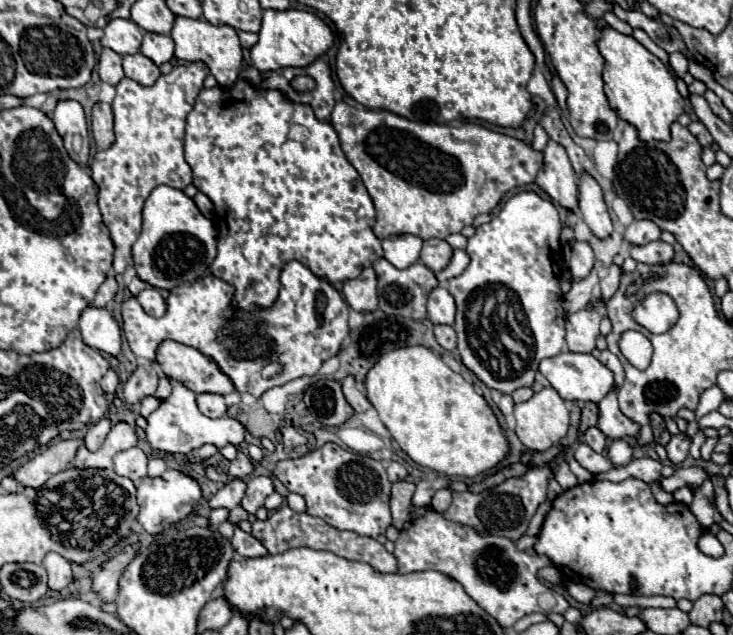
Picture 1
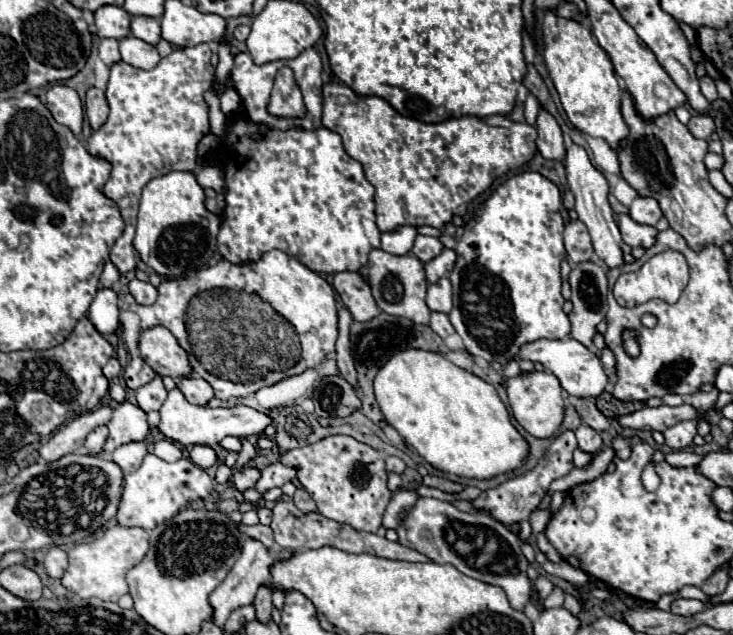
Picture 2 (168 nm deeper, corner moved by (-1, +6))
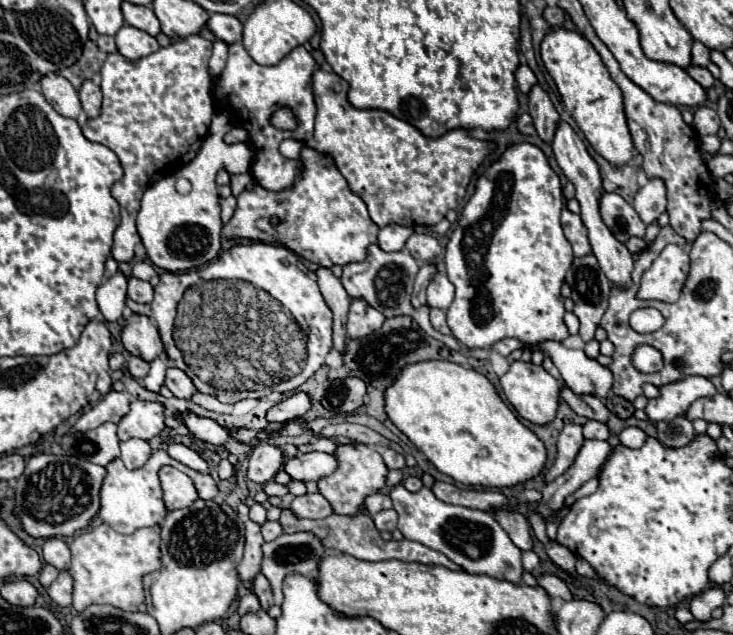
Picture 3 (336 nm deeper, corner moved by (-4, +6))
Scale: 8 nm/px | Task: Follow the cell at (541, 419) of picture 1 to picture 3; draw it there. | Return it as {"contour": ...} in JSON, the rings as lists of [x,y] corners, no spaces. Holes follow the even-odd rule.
{"contour":[[[514,361],[510,371],[500,377],[500,385],[504,389],[506,399],[518,411],[518,415],[524,417],[526,421],[530,421],[534,425],[546,425],[556,419],[556,411],[558,411],[558,403],[560,403],[560,385],[548,371],[544,371],[544,367],[532,365],[530,361],[528,363]]]}

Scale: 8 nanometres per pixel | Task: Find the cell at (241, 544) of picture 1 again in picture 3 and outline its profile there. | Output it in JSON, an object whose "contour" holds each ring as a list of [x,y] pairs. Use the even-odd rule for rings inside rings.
{"contour":[[[266,521],[262,525],[262,537],[264,537],[264,541],[274,541],[280,535],[282,535],[282,527],[280,527],[278,521]]]}

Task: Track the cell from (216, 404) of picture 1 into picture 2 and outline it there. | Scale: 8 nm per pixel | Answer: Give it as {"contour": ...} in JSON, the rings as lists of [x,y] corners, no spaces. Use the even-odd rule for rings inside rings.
{"contour":[[[189,375],[185,379],[177,379],[177,389],[193,405],[205,405],[213,397],[211,385],[205,379],[197,377],[197,375]]]}

